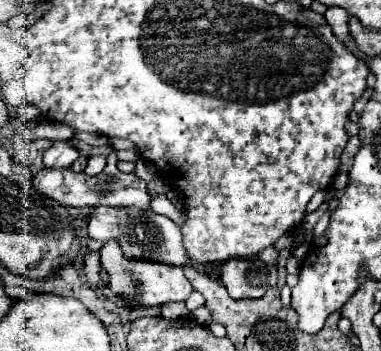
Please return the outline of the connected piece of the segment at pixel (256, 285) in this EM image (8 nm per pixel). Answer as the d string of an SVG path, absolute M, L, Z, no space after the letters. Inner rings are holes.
M230 260L220 268L222 284L232 298L260 298L276 284L276 266L260 260Z

